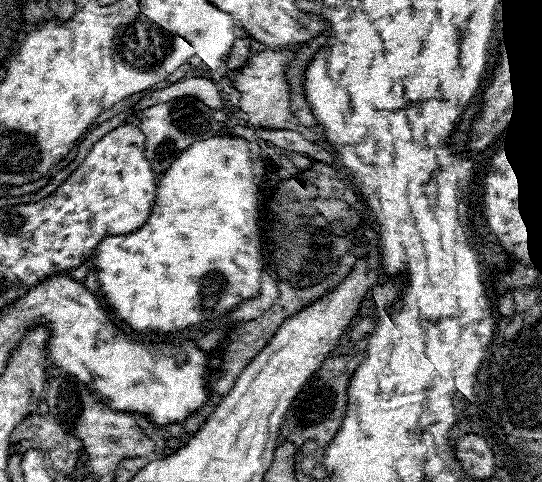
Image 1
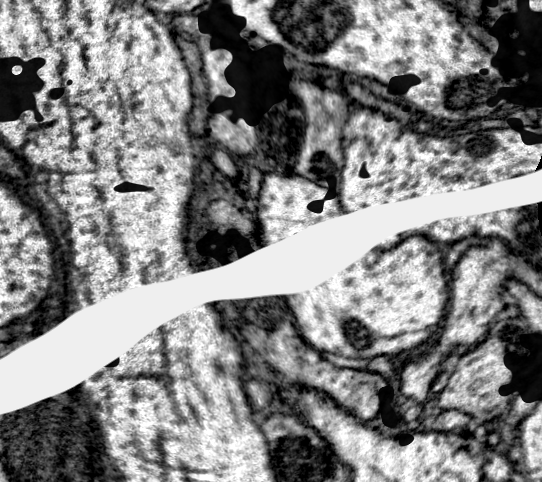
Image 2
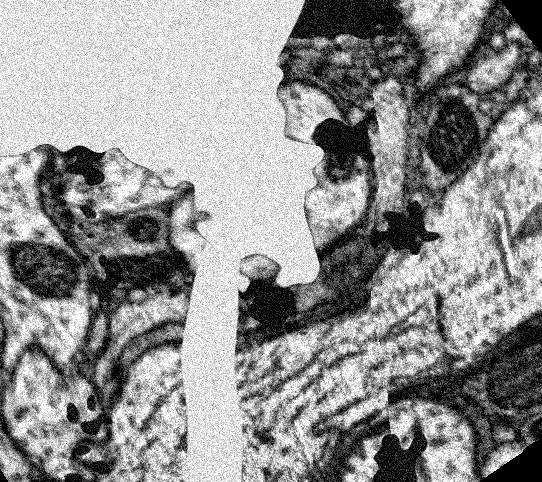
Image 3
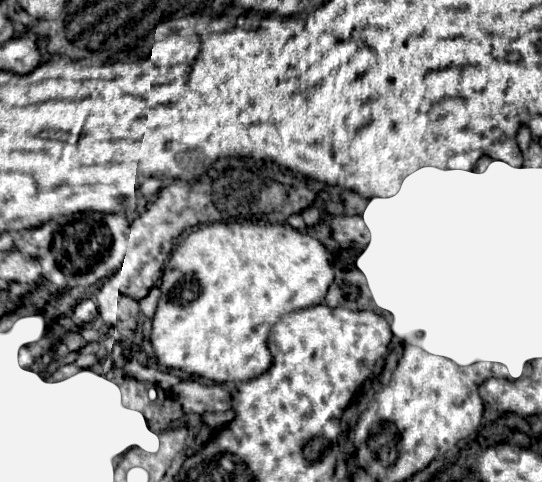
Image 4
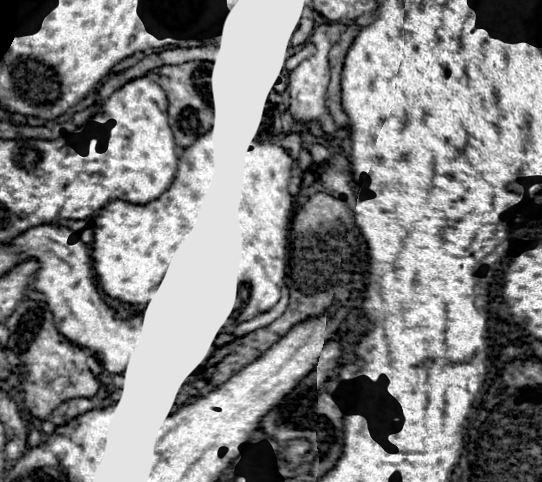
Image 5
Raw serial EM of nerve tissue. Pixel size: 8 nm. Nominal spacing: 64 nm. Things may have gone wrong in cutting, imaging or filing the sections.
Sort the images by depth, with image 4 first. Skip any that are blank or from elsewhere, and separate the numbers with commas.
4, 3, 2, 5, 1

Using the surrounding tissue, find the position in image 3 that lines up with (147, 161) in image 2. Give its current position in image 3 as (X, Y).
(276, 381)

